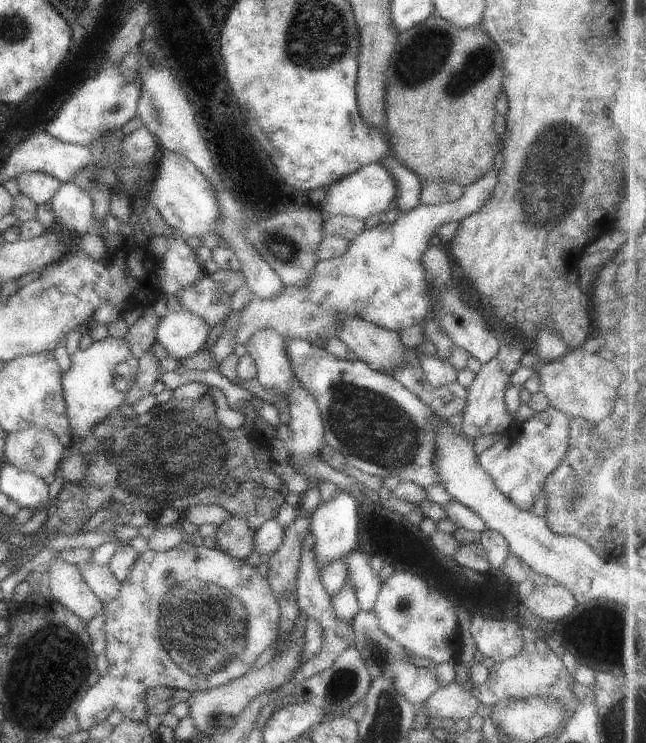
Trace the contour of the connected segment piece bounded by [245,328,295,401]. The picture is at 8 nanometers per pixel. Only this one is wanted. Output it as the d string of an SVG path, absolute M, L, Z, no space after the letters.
M272 328L256 332L245 344L256 363L256 378L265 389L281 393L288 401L295 375L290 358L284 350L286 339Z

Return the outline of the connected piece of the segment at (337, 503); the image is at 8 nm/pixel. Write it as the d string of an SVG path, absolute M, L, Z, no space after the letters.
M340 490L333 500L320 504L310 517L310 533L314 536L314 554L316 554L316 566L318 570L326 564L346 556L357 549L358 532L360 532L360 504L357 495L360 491Z

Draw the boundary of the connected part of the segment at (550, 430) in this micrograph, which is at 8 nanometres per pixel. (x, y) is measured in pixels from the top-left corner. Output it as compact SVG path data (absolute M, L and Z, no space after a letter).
M548 407L523 423L517 423L512 430L482 454L476 455L476 462L486 470L494 480L496 488L509 498L520 510L530 511L532 505L544 490L546 478L558 468L562 458L570 448L570 422L573 418Z

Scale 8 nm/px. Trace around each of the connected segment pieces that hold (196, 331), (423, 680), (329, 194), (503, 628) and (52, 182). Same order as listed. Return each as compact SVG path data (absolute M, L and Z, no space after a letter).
M188 311L167 312L160 318L156 342L176 360L188 358L208 342L210 324Z
M360 610L356 616L352 619L352 628L354 628L354 648L358 648L358 652L364 656L366 660L366 670L370 674L372 679L378 678L378 676L386 676L390 678L392 686L412 704L418 708L422 705L440 686L440 682L436 680L436 674L434 674L434 667L421 668L416 667L409 662L410 653L404 650L398 642L389 638L380 628L377 614L372 610Z
M380 163L364 165L358 172L330 184L326 190L324 200L319 203L326 217L342 215L365 221L375 214L392 209L396 201L396 182Z
M480 613L471 615L470 634L484 658L504 662L525 645L518 622L504 618L484 618Z
M24 172L15 179L18 182L20 193L28 196L37 206L50 203L54 194L63 185L61 180L56 180L42 172Z

